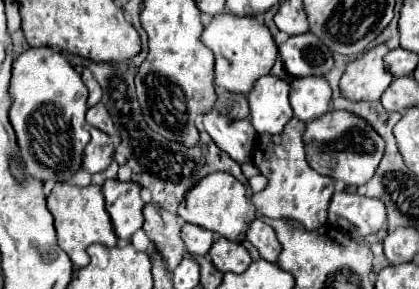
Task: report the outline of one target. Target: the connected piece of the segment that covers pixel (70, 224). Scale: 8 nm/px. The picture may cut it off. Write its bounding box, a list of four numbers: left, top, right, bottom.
[46,183,116,267]

